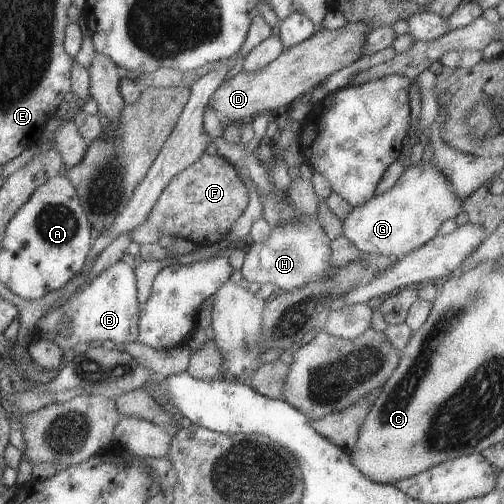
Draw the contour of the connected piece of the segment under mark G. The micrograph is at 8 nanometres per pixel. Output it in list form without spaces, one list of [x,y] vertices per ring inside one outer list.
[[[416,162],[405,167],[403,173],[396,182],[383,194],[372,196],[361,206],[355,206],[351,212],[341,220],[341,234],[353,244],[358,252],[363,254],[385,254],[391,258],[399,258],[407,253],[423,246],[428,240],[431,240],[439,229],[439,226],[448,218],[455,218],[463,210],[463,200],[457,200],[455,194],[449,188],[447,178],[433,166],[433,162]]]

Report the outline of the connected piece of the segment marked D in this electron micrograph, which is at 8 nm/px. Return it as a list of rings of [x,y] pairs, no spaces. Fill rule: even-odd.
[[[363,22],[346,23],[333,30],[321,28],[303,42],[284,49],[275,60],[259,68],[257,72],[240,71],[221,82],[209,98],[209,106],[222,124],[249,121],[264,112],[281,112],[301,95],[320,86],[328,75],[359,60],[363,56],[363,40],[369,32],[371,28]]]

